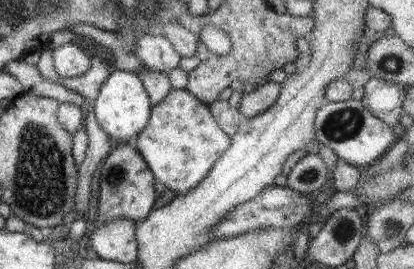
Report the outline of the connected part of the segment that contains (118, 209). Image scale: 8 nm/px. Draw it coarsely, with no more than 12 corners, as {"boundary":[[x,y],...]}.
{"boundary":[[131,143],[100,169],[94,224],[153,209],[152,172]]}

